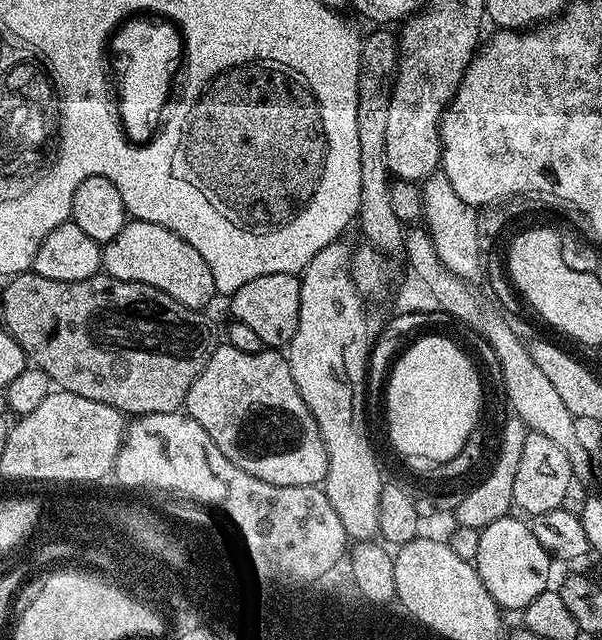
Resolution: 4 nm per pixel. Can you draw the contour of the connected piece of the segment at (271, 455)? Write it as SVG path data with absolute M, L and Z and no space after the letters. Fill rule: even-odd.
M229 344L215 345L204 372L196 376L188 392L184 410L200 428L204 428L204 432L208 432L208 436L212 436L212 444L216 444L236 468L244 468L244 472L268 480L268 484L316 486L325 483L328 456L320 428L312 412L308 412L308 404L304 404L296 380L292 380L285 357L277 349L264 348L253 354L240 352L240 348Z

